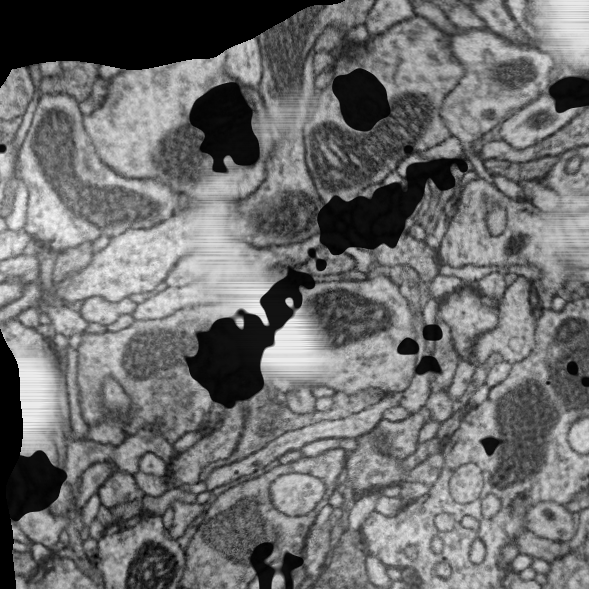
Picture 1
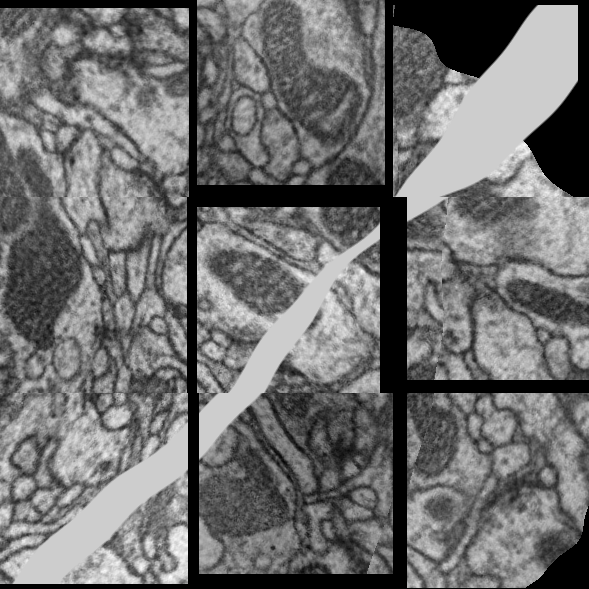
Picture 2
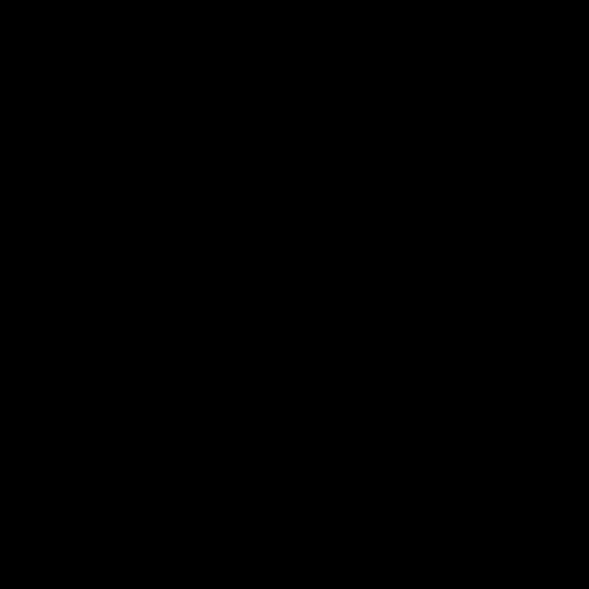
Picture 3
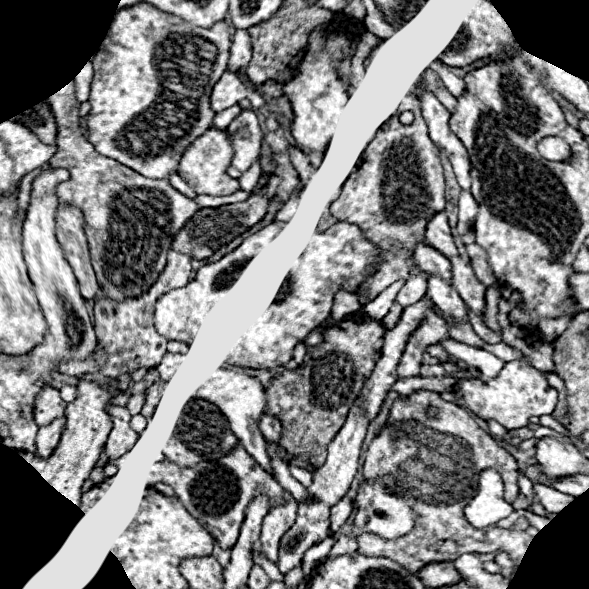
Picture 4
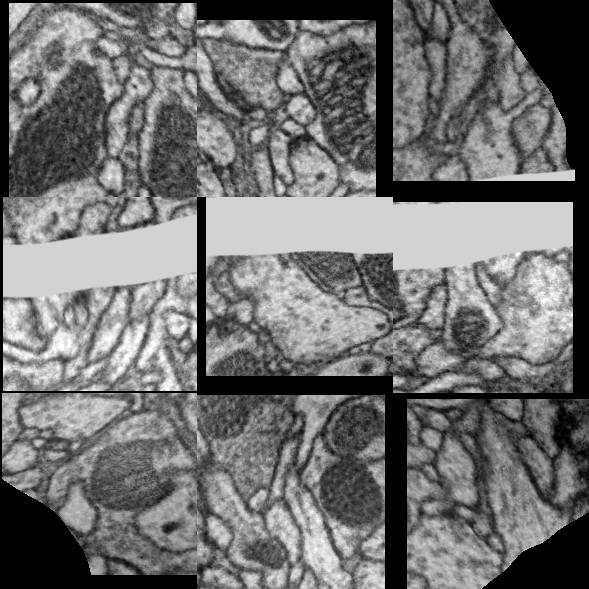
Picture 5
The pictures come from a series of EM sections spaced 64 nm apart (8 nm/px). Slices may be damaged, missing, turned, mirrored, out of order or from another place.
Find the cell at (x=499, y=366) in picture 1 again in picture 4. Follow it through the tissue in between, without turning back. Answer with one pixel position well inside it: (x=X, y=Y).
(x=468, y=211)

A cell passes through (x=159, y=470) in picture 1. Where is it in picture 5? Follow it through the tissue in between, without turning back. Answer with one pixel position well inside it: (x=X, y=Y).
(x=352, y=493)

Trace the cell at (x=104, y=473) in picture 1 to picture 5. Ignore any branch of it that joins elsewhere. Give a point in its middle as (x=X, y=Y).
(x=279, y=521)

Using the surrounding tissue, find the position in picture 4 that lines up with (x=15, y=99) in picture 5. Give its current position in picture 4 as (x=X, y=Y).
(x=562, y=152)

